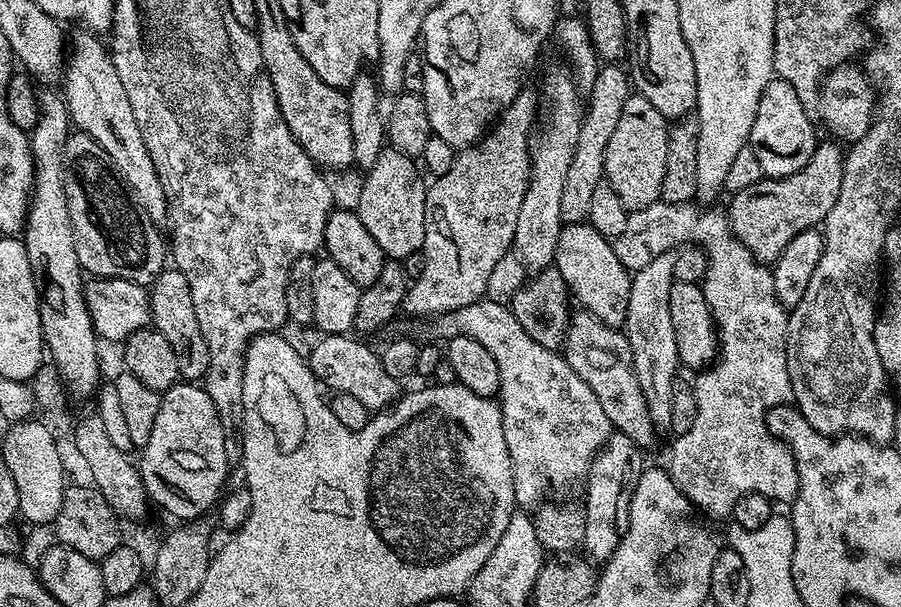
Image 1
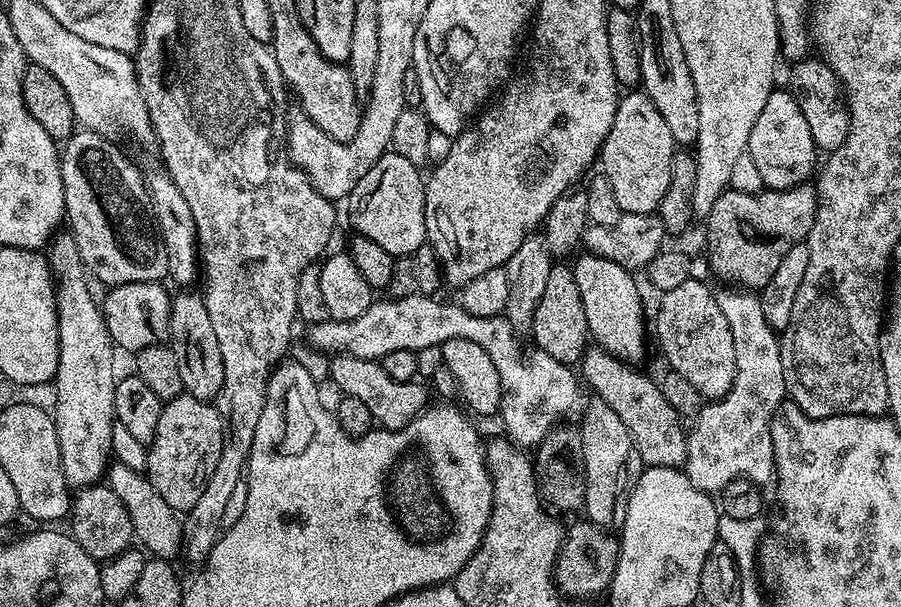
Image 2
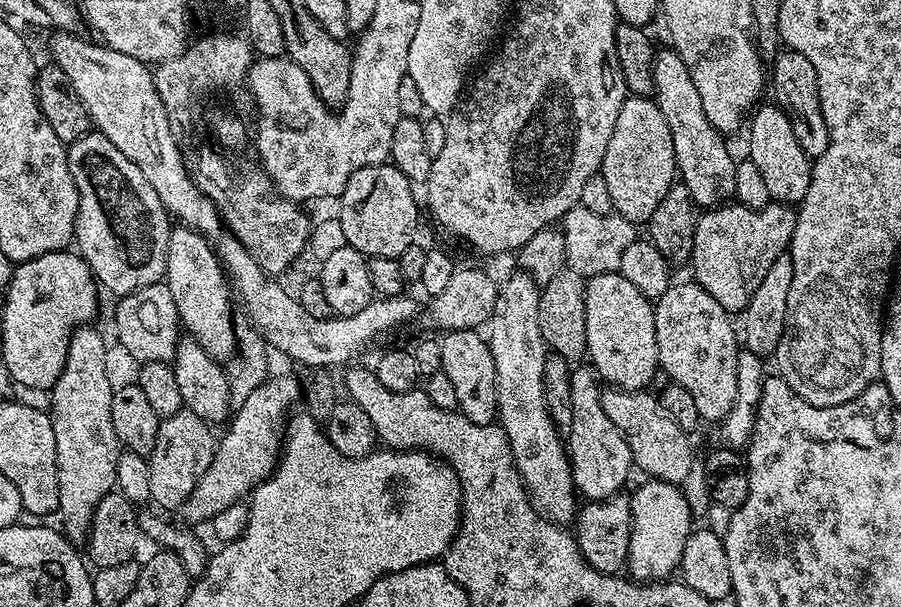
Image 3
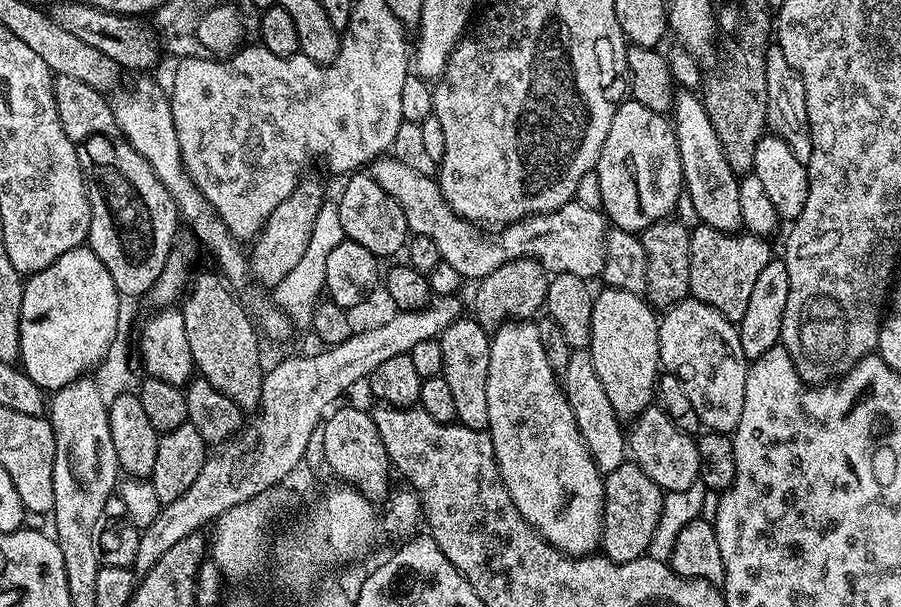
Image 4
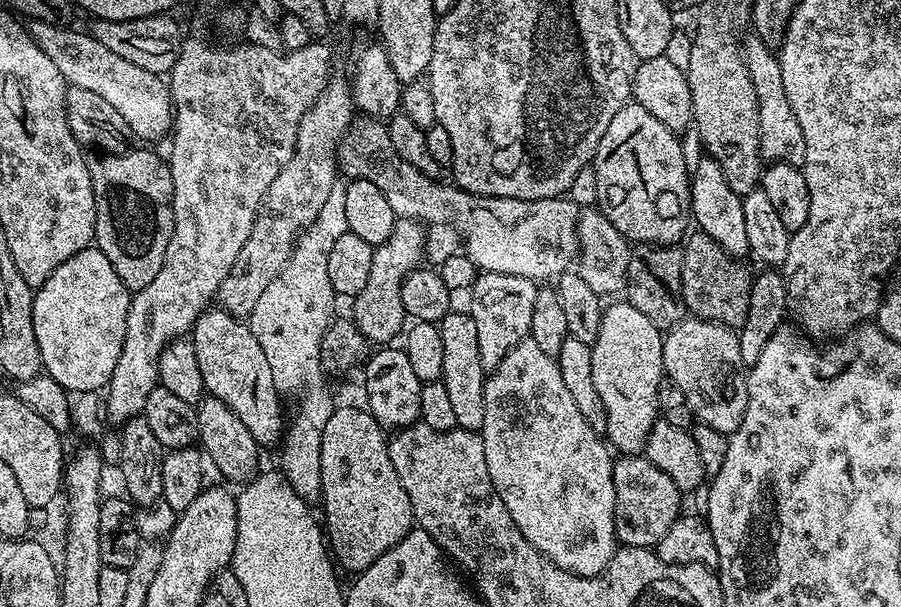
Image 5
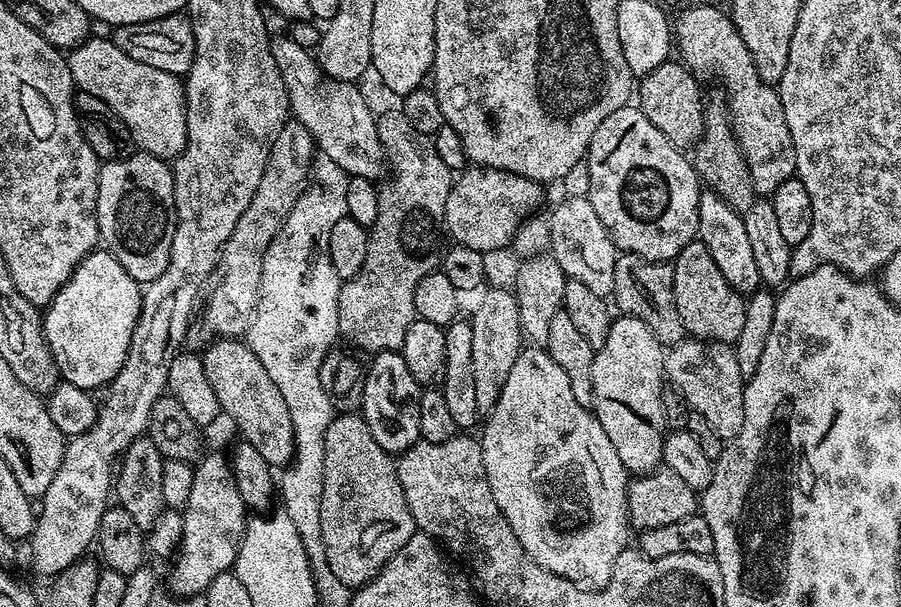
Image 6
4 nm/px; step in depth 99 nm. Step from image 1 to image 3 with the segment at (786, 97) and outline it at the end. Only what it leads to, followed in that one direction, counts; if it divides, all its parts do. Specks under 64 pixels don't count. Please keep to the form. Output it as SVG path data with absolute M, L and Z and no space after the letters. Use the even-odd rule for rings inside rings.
M761 103L751 113L750 123L747 125L747 128L749 127L747 159L752 160L754 166L758 166L773 201L799 206L806 198L806 190L810 190L813 161L804 153L802 146L798 146L791 118L775 103L763 104Z

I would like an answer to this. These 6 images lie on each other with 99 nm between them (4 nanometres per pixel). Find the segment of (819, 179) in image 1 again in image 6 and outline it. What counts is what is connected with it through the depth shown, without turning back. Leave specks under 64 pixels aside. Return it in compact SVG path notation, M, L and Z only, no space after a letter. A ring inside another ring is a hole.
M698 238L691 240L671 261L674 270L674 302L678 302L678 318L682 318L682 326L689 337L698 340L722 340L726 344L735 345L738 334L742 334L742 325L746 323L746 300L741 292L734 290L726 278L722 278L722 270L710 258L710 250Z

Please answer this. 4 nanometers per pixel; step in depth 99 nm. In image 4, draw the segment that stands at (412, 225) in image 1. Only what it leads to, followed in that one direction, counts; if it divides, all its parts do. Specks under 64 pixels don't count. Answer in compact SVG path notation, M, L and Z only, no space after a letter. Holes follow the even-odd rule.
M364 170L349 175L340 192L338 207L340 209L340 221L345 237L358 246L366 246L377 258L392 256L396 251L403 249L410 239L406 214L402 214L402 206L390 198L386 190L374 178Z

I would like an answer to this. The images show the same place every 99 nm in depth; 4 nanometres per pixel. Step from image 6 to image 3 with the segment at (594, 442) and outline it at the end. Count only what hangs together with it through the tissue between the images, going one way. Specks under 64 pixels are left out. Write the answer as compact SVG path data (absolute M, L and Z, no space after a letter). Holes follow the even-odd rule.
M516 270L514 272L505 284L499 285L492 318L486 325L486 339L492 351L494 370L496 371L498 423L504 429L506 438L510 442L510 450L516 463L516 469L536 511L545 516L547 520L552 521L553 524L564 526L577 515L578 503L576 504L576 500L578 501L578 493L576 484L572 481L572 462L568 458L565 441L562 439L560 429L550 418L544 401L542 370L544 369L546 345L542 338L542 330L538 326L538 302L540 301L541 285L536 284L529 273L525 271Z

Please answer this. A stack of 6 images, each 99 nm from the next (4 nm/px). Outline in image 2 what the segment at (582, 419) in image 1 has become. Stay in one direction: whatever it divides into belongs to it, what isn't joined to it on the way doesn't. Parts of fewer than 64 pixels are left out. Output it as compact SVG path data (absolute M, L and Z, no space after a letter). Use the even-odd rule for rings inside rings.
M417 294L397 300L383 299L377 299L366 311L358 314L358 318L327 319L307 325L309 342L320 352L379 362L393 350L418 353L427 348L439 348L441 344L450 342L450 338L470 338L470 342L486 350L486 355L498 369L502 382L498 420L504 423L503 435L524 450L539 446L555 424L571 421L583 413L586 400L580 397L582 384L577 373L569 365L550 358L550 354L541 348L533 347L532 352L524 352L516 337L519 336L517 329L503 315L470 314L458 302L447 304L436 296Z

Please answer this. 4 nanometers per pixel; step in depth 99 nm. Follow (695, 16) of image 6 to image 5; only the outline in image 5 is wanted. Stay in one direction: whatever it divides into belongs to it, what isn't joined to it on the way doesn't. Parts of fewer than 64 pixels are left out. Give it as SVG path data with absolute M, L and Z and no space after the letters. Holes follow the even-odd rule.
M755 34L743 37L742 51L746 70L750 70L750 82L754 82L754 94L758 94L758 134L761 157L768 162L803 165L806 158L806 142L802 138L802 126L798 126L798 118L794 118L794 109L790 107L786 90L782 86L779 55Z

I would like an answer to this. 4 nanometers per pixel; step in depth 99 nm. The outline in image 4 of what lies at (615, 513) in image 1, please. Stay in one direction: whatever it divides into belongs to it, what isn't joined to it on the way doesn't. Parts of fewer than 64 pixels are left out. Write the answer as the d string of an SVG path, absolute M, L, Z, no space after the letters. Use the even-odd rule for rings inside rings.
M587 348L572 350L562 387L564 397L570 402L570 410L574 410L574 422L578 422L582 442L586 450L590 450L590 458L594 458L600 473L618 470L618 466L626 463L626 432L620 429L621 417L616 415L614 406L610 406L610 398L606 398L606 389L594 370L594 358Z

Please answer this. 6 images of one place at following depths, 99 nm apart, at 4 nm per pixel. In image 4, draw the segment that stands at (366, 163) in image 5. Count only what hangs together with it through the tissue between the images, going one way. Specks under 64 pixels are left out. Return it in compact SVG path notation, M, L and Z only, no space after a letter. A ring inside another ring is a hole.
M391 154L377 156L370 165L370 175L382 190L390 194L390 198L394 198L394 202L398 202L398 206L402 206L409 233L430 238L430 242L438 246L440 258L450 262L465 281L482 281L500 266L524 257L537 260L548 274L574 274L591 281L592 276L599 277L603 273L604 239L610 231L610 221L601 209L588 209L573 202L563 204L553 212L528 216L516 224L488 231L479 224L461 220L446 202L439 183L433 177L410 170L406 162L398 162Z

